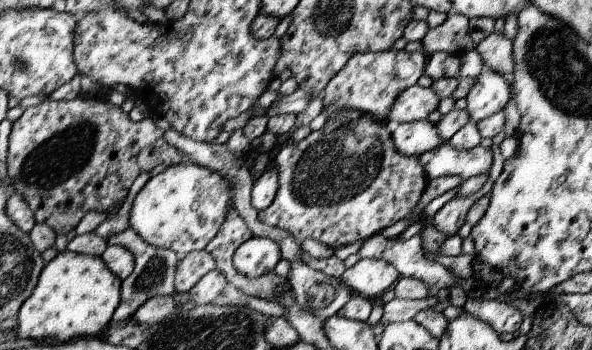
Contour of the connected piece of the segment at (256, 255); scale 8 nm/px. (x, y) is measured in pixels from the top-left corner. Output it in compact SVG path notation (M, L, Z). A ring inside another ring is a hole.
M251 237L236 248L233 268L248 278L260 278L273 273L280 261L280 246L274 240Z

